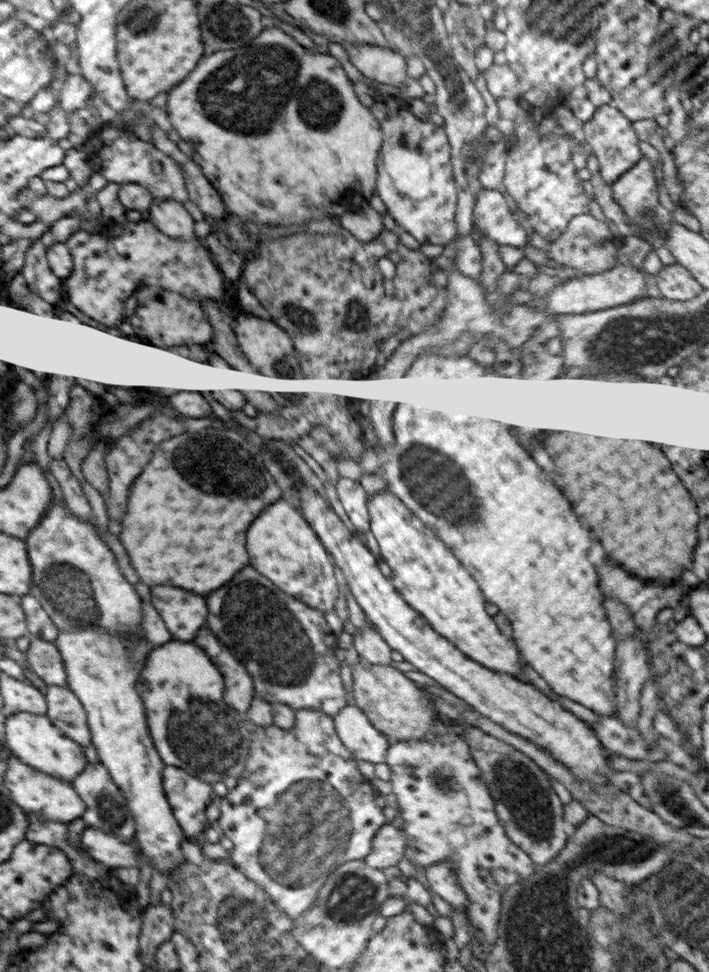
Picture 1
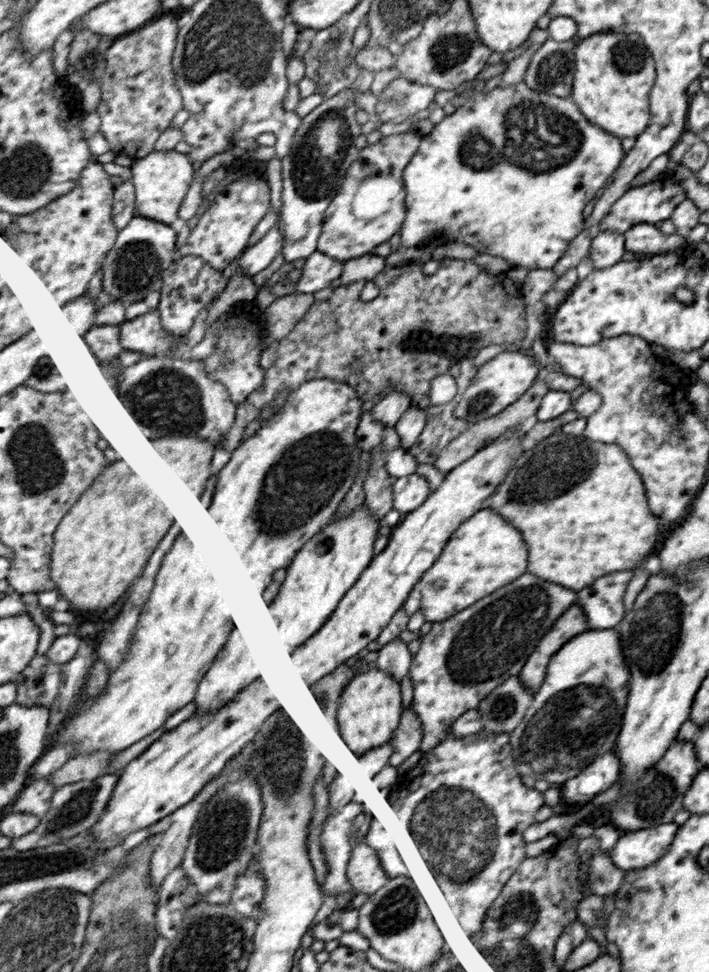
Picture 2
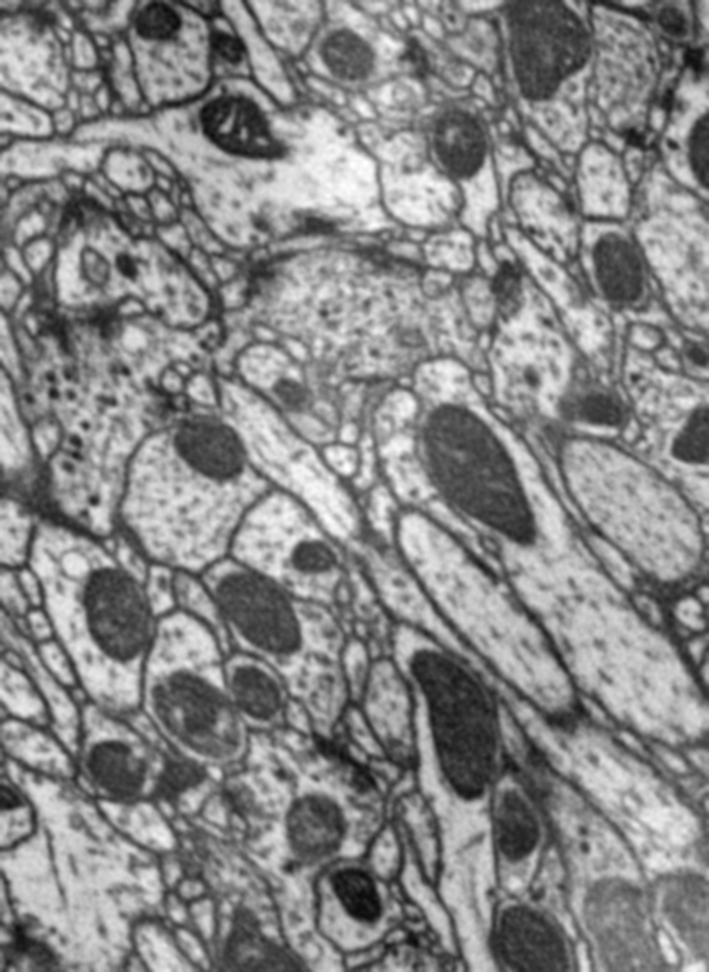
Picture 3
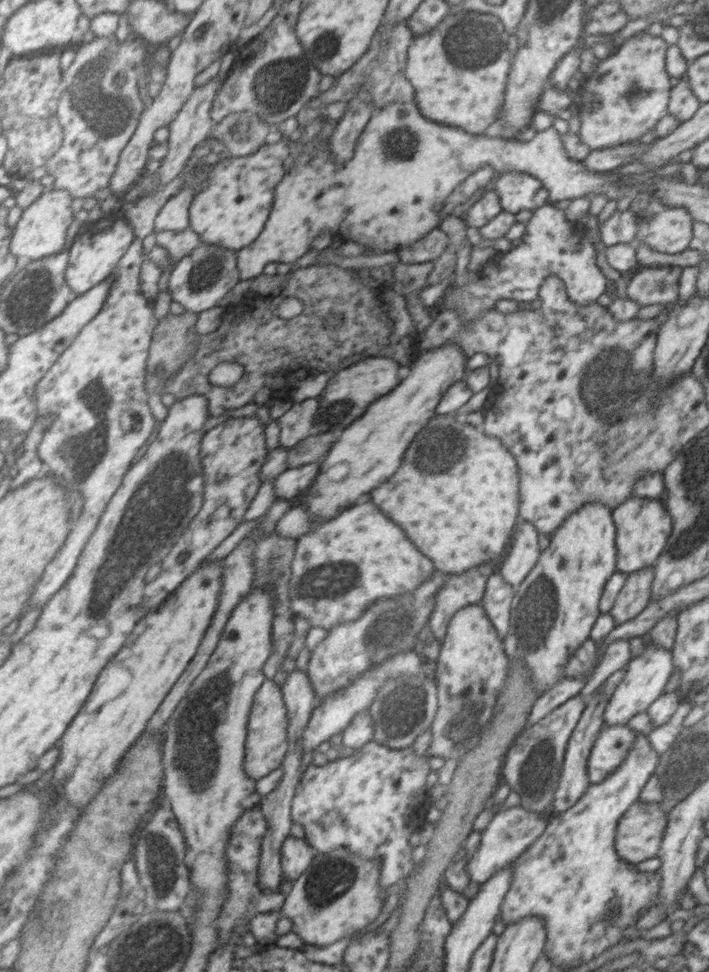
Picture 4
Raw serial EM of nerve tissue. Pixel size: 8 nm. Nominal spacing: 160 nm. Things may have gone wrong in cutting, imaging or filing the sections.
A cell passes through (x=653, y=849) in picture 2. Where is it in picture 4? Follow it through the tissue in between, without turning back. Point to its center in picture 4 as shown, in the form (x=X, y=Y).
(x=511, y=832)

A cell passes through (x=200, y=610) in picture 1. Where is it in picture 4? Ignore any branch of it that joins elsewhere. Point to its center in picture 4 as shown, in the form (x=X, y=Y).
(x=498, y=598)

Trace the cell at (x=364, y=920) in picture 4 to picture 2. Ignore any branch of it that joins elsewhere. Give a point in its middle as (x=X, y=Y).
(x=397, y=921)

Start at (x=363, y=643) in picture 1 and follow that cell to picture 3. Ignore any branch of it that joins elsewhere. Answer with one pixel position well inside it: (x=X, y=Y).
(x=356, y=658)

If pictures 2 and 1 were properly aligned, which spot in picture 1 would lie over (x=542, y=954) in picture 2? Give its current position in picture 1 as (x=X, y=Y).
(x=212, y=957)

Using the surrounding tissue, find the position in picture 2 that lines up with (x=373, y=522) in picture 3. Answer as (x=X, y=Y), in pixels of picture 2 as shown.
(x=383, y=551)

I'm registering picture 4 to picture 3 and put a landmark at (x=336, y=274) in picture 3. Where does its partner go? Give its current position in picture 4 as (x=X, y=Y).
(x=302, y=296)

